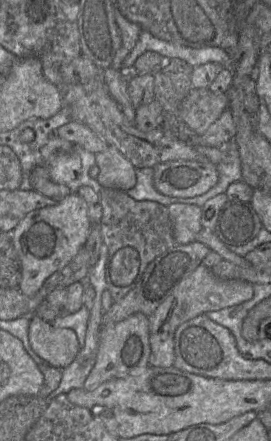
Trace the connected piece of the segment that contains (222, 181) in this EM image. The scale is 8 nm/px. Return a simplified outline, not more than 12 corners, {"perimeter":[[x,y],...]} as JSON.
{"perimeter":[[235,142],[225,145],[226,156],[217,166],[218,182],[208,192],[178,202],[202,208],[210,199],[242,181]]}

